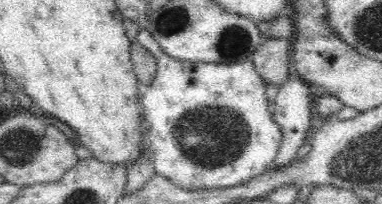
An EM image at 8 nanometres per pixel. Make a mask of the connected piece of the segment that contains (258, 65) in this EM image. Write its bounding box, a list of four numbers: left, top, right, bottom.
[251,38,289,87]

